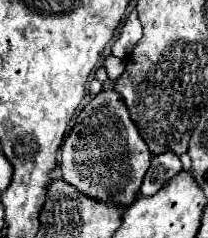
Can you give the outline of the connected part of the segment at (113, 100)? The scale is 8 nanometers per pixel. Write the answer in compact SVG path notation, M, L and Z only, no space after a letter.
M105 88L79 112L75 126L63 142L59 168L63 180L91 196L91 200L127 208L137 198L149 162L151 152L131 122L123 100L119 100L113 88Z

